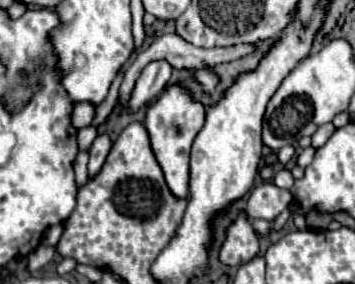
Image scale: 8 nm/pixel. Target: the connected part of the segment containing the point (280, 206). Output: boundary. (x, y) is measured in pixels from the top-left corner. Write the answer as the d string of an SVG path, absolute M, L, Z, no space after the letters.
M261 182L255 186L247 200L247 214L251 218L265 218L273 222L291 202L291 192L275 186L273 182Z

